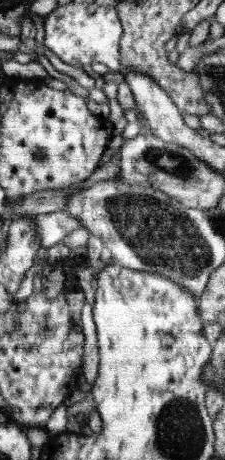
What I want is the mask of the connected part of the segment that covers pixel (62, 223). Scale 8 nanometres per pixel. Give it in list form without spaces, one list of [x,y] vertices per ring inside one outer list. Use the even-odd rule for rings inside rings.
[[[64,210],[35,215],[35,230],[43,248],[51,248],[61,242],[67,234],[83,226],[81,220],[75,220],[73,214]]]

